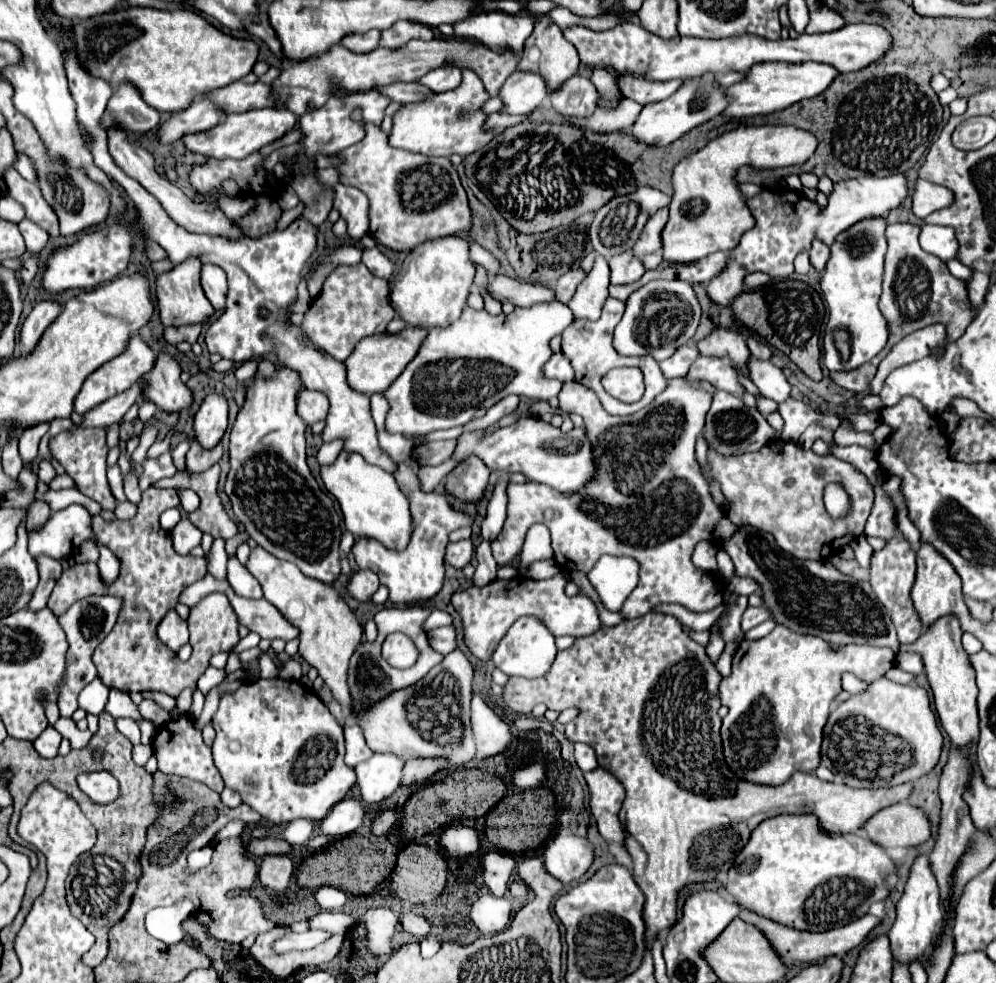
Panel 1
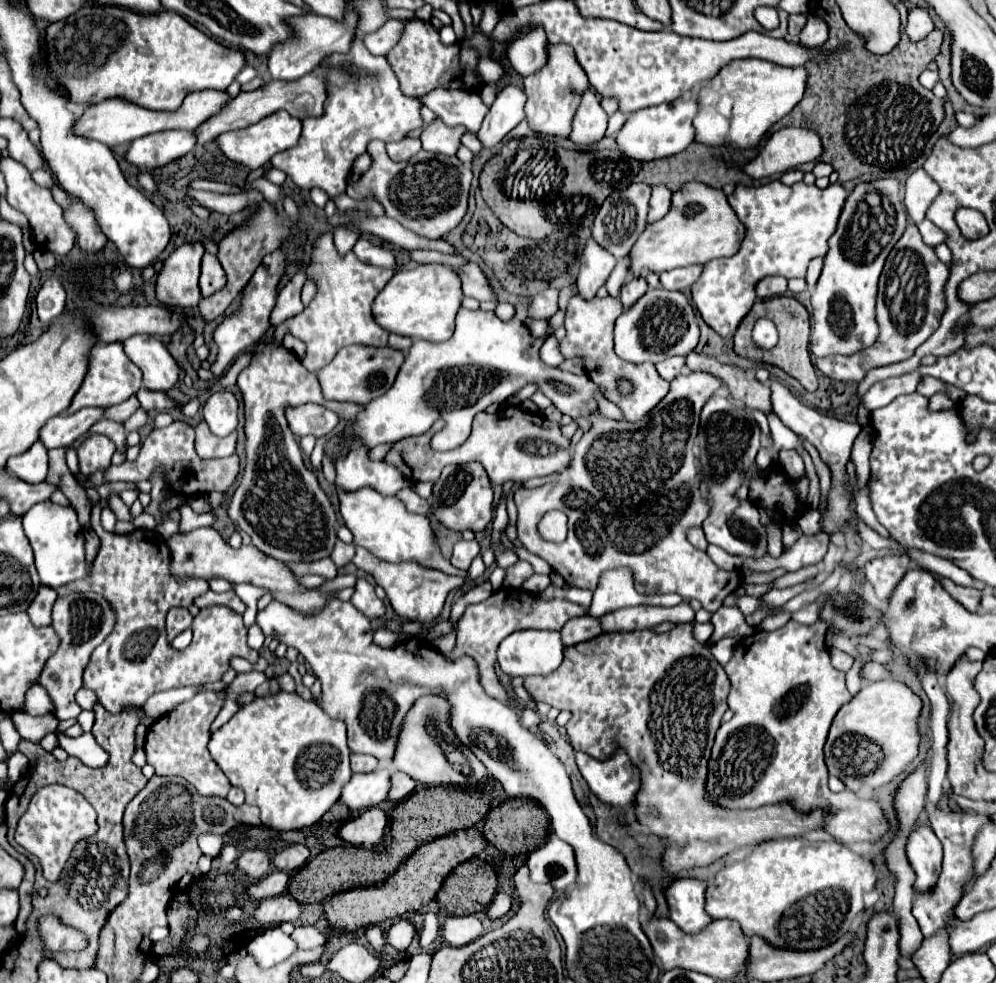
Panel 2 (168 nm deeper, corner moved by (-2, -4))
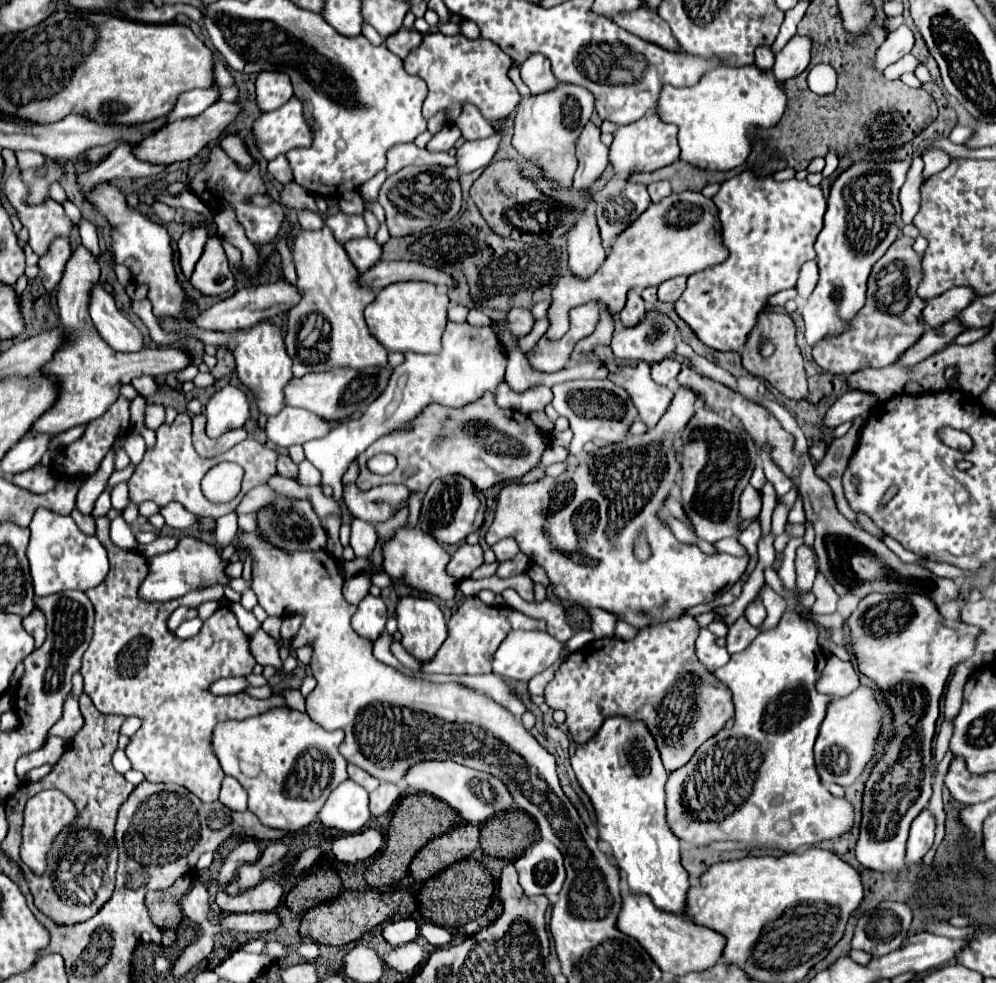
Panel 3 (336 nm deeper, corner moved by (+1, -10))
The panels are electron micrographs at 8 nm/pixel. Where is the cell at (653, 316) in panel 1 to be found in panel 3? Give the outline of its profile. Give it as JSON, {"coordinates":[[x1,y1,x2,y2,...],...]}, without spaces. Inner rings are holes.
{"coordinates":[[647,310,641,324,633,328,619,328,613,334,611,348,617,358,637,358,637,360,663,360,667,354,675,352,677,326,655,310]]}

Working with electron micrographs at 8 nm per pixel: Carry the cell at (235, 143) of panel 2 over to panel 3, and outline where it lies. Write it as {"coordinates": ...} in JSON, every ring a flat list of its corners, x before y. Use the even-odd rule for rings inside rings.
{"coordinates":[[293,96,281,108,261,114,253,126,257,146,267,160,289,152,291,148,311,146,313,134,303,116,303,104]]}

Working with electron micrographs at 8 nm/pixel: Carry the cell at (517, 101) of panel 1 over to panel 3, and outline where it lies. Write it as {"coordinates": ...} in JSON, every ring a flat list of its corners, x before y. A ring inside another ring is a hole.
{"coordinates":[[501,134,485,138,485,140,465,142,455,154,455,158,457,158,455,166,459,168,459,174,467,174,467,172,473,172,477,168,489,166,493,154,497,152,499,140,501,140]]}

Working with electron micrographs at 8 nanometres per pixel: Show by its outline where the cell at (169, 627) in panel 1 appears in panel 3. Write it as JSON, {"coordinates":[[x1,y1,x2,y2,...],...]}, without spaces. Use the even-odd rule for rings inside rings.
{"coordinates":[[179,606,171,618,169,618,169,630,175,630,183,620,191,620,197,616,197,608,189,608,189,606]]}

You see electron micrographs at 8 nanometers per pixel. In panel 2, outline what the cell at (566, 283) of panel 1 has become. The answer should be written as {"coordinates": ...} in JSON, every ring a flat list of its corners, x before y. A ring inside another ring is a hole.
{"coordinates":[[548,288,532,298,532,318,550,318,558,312,558,288]]}

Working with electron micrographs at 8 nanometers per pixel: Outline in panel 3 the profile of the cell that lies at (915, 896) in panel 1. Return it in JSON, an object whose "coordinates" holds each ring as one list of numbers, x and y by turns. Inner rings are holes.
{"coordinates":[[925,808,911,824,907,840,907,862,921,862,935,838,935,816]]}

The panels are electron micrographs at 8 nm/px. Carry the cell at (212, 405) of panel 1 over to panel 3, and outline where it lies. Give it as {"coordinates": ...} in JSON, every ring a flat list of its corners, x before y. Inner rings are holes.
{"coordinates":[[227,384,211,396,205,408,205,416,209,436,217,438,227,430,241,428,251,416,251,404,241,388]]}

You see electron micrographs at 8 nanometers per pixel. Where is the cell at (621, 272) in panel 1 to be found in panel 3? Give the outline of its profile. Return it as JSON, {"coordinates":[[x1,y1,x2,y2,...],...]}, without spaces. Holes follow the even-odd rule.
{"coordinates":[[637,290,629,292,627,304,619,314,619,320,623,326,637,326,641,322,641,318,645,318,645,306,643,306,643,298,639,296]]}

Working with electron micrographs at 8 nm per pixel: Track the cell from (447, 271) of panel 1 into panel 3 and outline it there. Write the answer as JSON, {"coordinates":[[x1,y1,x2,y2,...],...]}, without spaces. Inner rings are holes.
{"coordinates":[[397,282,379,290,375,300,365,308,365,322,375,340,389,352,433,354,441,350,441,336,447,326,447,292,429,282]]}

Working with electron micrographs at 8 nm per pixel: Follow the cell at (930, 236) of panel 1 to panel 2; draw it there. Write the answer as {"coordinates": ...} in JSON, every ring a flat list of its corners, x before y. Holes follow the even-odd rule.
{"coordinates":[[924,220,918,224,918,230,922,234,922,240,928,244,928,246,938,246,938,244,944,244,948,234,944,230,940,230,936,224,932,224,930,220]]}

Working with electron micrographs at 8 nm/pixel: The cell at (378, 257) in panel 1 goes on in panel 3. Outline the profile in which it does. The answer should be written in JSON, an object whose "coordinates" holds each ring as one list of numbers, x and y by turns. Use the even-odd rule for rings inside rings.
{"coordinates":[[353,238,345,242,343,248,359,272,365,272,381,258,381,246,373,238]]}

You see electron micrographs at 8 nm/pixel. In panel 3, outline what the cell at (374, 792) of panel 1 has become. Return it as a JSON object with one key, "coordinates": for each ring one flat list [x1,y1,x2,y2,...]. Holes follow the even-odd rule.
{"coordinates":[[345,780,317,814,323,828,335,828,343,834,359,832,369,820,369,794,353,780]]}

